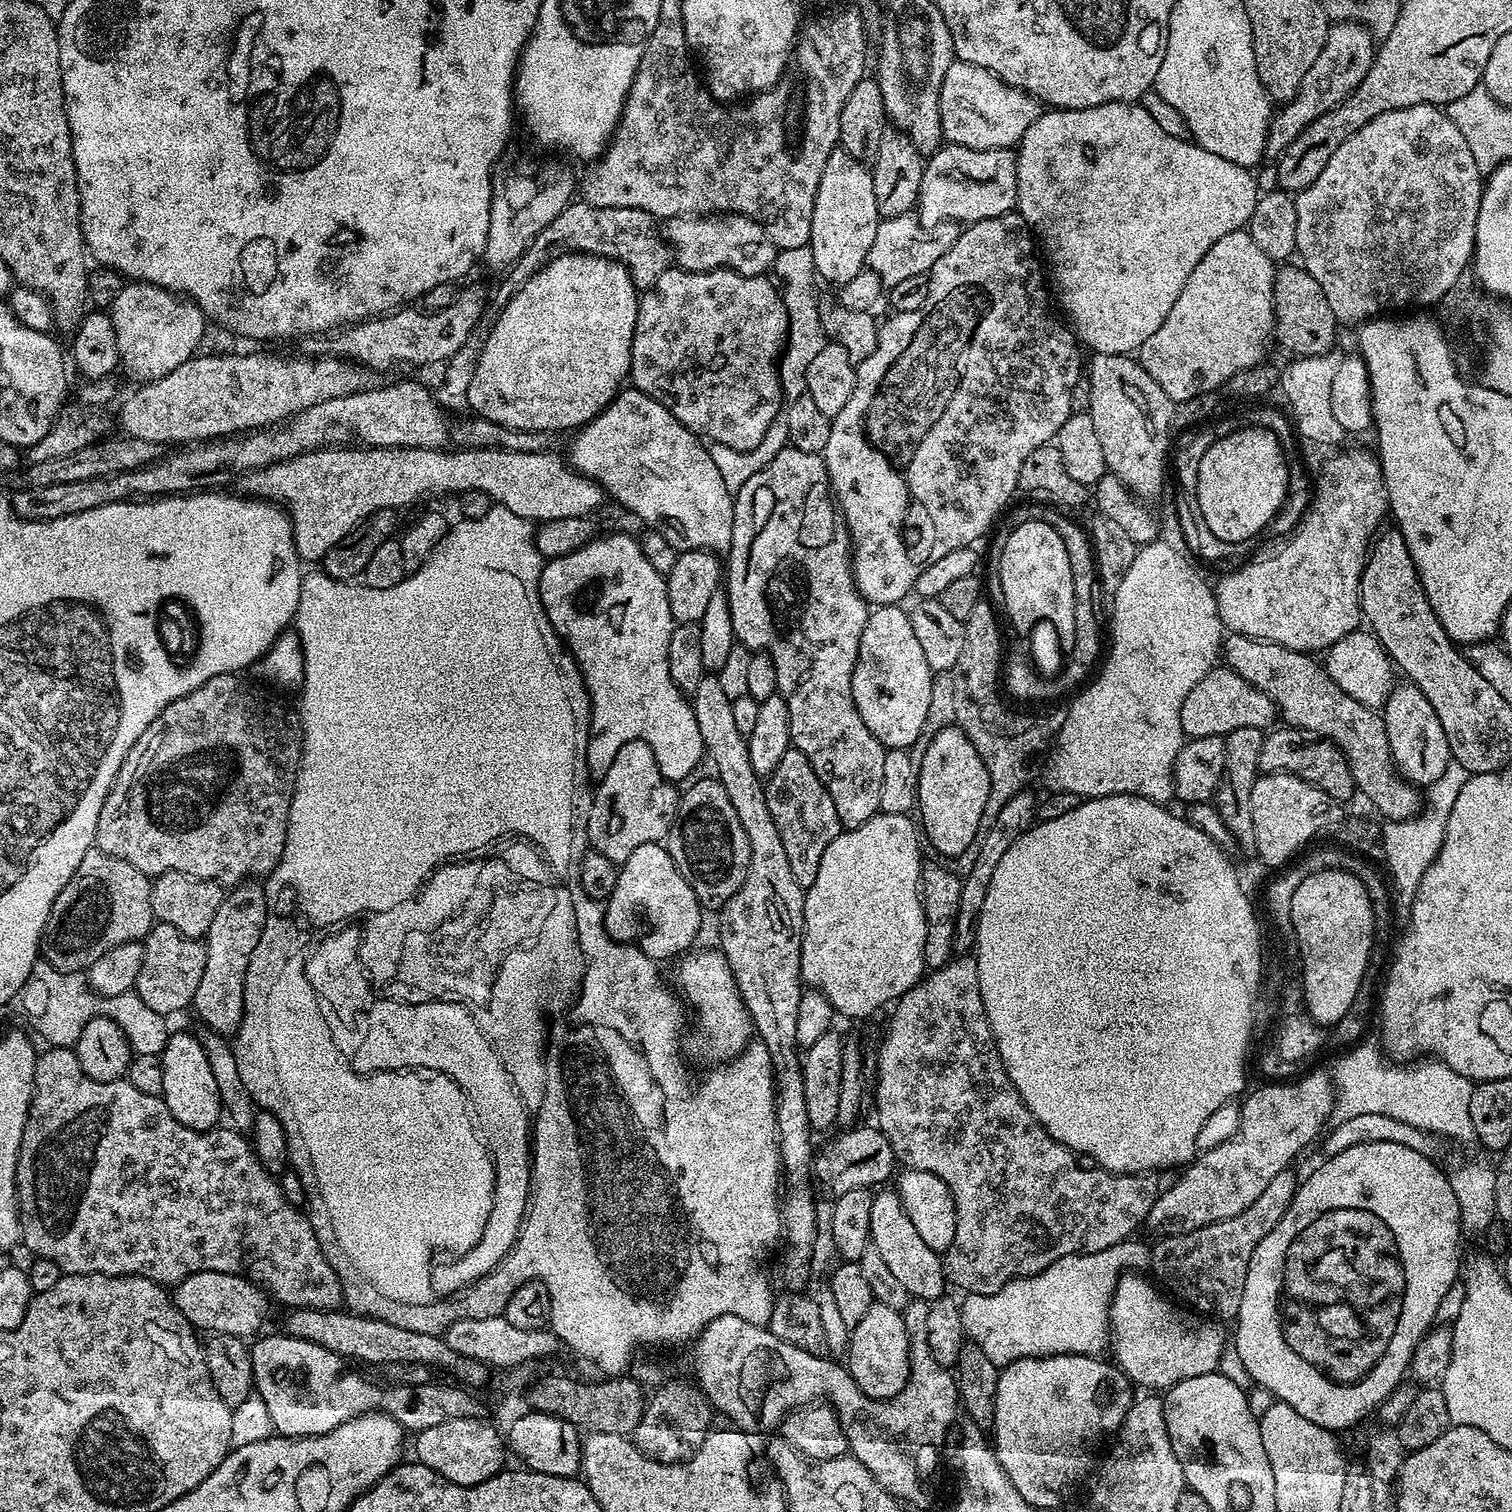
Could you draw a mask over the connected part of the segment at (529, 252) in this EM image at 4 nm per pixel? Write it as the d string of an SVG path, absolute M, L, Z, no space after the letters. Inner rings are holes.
M573 202L566 206L566 210L562 210L562 214L558 214L558 218L554 218L554 222L550 222L550 226L546 226L546 230L533 238L520 259L511 265L509 272L512 273L490 292L478 322L474 322L474 328L480 328L480 332L490 332L516 289L521 288L539 268L543 268L554 254L567 248L578 252L592 252L596 256L609 256L612 260L620 261L631 272L632 285L637 290L649 288L674 260L672 250L658 227L657 217L649 212L637 208L603 208Z

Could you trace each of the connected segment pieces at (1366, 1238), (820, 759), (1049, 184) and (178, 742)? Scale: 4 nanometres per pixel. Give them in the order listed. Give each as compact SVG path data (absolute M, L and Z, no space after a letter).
M1370 1142L1369 1144L1359 1144L1358 1146L1350 1146L1350 1150L1342 1150L1342 1154L1334 1154L1327 1157L1308 1177L1304 1180L1304 1185L1300 1184L1295 1189L1296 1197L1290 1202L1290 1206L1286 1210L1286 1214L1282 1214L1282 1222L1278 1222L1278 1226L1274 1226L1274 1230L1270 1230L1270 1234L1266 1234L1266 1238L1262 1238L1262 1242L1258 1242L1258 1246L1254 1250L1254 1258L1250 1258L1250 1270L1246 1270L1246 1290L1242 1290L1242 1306L1238 1310L1234 1327L1236 1327L1236 1356L1240 1359L1242 1367L1248 1371L1248 1376L1253 1381L1253 1385L1259 1386L1272 1393L1277 1401L1288 1403L1312 1423L1316 1423L1319 1427L1329 1430L1339 1430L1338 1428L1352 1428L1359 1420L1364 1420L1368 1415L1375 1413L1380 1405L1388 1399L1388 1396L1394 1389L1401 1387L1400 1380L1409 1371L1412 1363L1412 1356L1415 1348L1430 1329L1433 1327L1435 1311L1438 1310L1438 1304L1442 1302L1446 1292L1450 1290L1452 1284L1457 1283L1458 1277L1462 1272L1462 1253L1460 1254L1460 1236L1462 1237L1462 1229L1460 1227L1460 1215L1458 1214L1458 1198L1454 1198L1454 1190L1448 1181L1448 1172L1440 1169L1438 1165L1432 1161L1431 1155L1419 1152L1418 1150L1410 1150L1410 1146L1398 1146L1398 1142Z
M786 446L781 452L774 454L772 461L762 466L762 470L754 474L754 478L750 478L740 488L735 489L732 509L734 510L734 534L726 556L729 560L727 615L733 622L735 639L749 650L770 650L776 667L778 692L789 706L791 747L806 754L806 758L810 758L810 766L814 766L830 798L834 798L834 808L838 810L841 825L845 829L862 826L871 816L875 816L880 811L882 762L886 749L878 742L878 738L874 738L874 734L870 734L866 722L862 722L862 714L858 714L852 693L852 675L858 658L858 646L862 642L862 630L866 630L870 605L856 588L856 580L852 576L852 538L848 534L848 527L844 524L844 513L840 511L833 499L823 455Z
M1106 102L1089 108L1045 111L1026 130L1016 152L1016 208L1020 217L1032 229L1035 239L1042 245L1042 252L1050 269L1054 300L1059 311L1066 317L1081 345L1085 349L1093 348L1091 351L1096 354L1123 356L1139 350L1146 342L1146 338L1150 338L1150 334L1154 334L1154 330L1158 330L1158 326L1166 322L1170 306L1178 302L1178 294L1182 294L1186 278L1194 274L1194 266L1202 262L1202 254L1206 254L1206 250L1210 250L1210 246L1214 246L1218 238L1241 231L1254 214L1254 206L1258 199L1256 180L1249 169L1234 162L1226 162L1226 158L1218 158L1218 154L1210 154L1210 150L1202 150L1202 146L1198 146L1191 139L1179 140L1174 133L1167 132L1152 117L1151 110L1143 108L1144 106L1140 102Z
M227 672L226 674L218 674L216 678L210 678L202 686L198 686L196 690L180 696L173 704L168 704L166 710L162 710L162 714L158 718L154 718L154 722L150 722L150 726L146 726L146 730L142 734L142 738L138 738L138 742L134 742L134 746L130 750L130 754L126 754L126 758L122 762L120 772L116 776L116 781L112 783L112 789L108 792L106 802L102 806L102 814L98 814L98 830L96 831L95 847L102 849L106 854L110 854L114 858L122 858L126 862L130 862L130 866L134 866L138 870L142 870L150 878L155 878L166 874L167 872L178 872L181 876L197 876L199 880L214 880L221 886L235 886L241 882L247 881L249 878L260 878L271 872L272 867L282 858L282 850L284 849L284 839L286 838L286 826L290 818L290 802L294 794L294 786L296 785L296 775L300 769L300 751L304 745L304 734L300 730L299 719L295 715L292 716L279 704L276 700L271 700L262 689L256 684L251 684L248 680L243 680L243 675L235 672Z

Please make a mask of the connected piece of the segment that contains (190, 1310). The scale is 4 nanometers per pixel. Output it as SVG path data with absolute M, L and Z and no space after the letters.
M195 1272L175 1285L170 1295L182 1318L186 1318L193 1329L205 1334L222 1333L241 1338L255 1337L261 1331L259 1328L268 1316L270 1305L268 1293L259 1284L253 1284L244 1276L232 1276L229 1272Z

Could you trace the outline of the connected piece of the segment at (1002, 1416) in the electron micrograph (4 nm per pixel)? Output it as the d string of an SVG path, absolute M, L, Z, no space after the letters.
M1027 1356L999 1369L997 1398L991 1431L996 1431L994 1451L1006 1478L1038 1510L1056 1508L1060 1495L1088 1468L1092 1440L1103 1432L1115 1433L1134 1399L1130 1381L1115 1363L1094 1356Z

